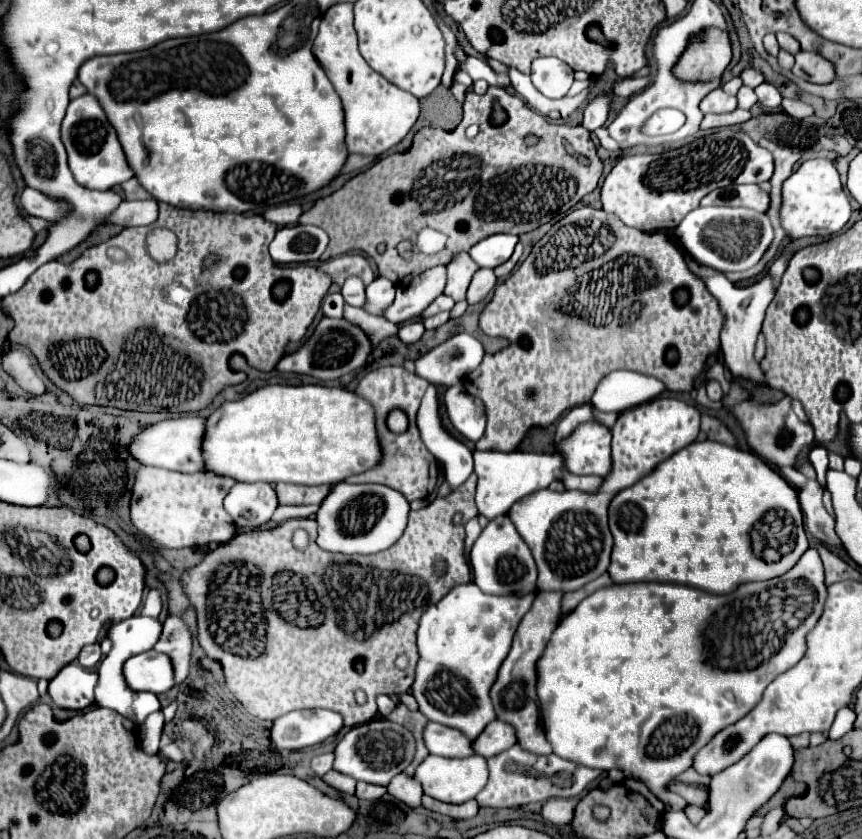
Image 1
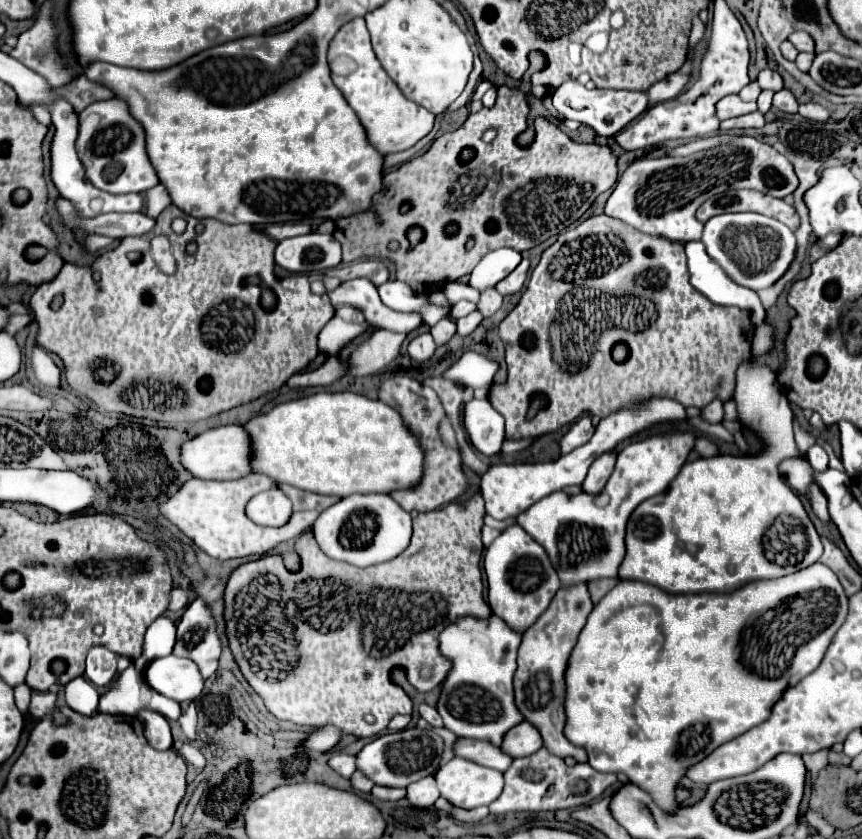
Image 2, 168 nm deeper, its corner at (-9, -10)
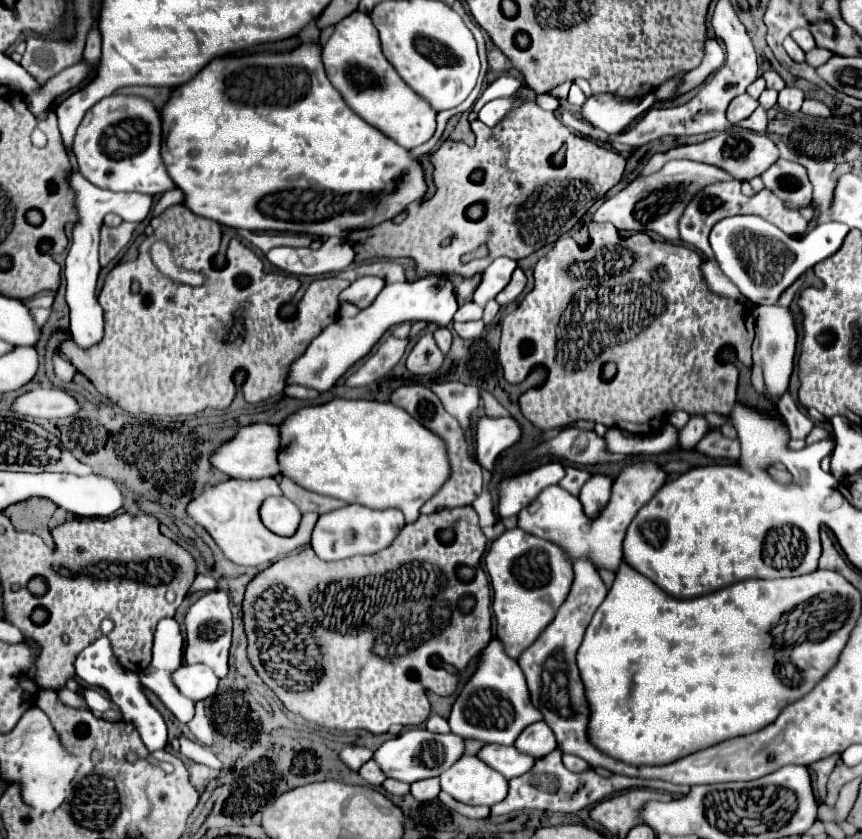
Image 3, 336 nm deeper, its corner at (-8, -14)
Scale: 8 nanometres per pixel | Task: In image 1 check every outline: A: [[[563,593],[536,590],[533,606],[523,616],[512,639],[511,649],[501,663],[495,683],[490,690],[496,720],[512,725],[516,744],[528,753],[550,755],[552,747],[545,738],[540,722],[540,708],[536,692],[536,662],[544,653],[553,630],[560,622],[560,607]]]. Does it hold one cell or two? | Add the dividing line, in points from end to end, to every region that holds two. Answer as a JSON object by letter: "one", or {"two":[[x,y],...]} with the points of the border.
{"A":"one"}

